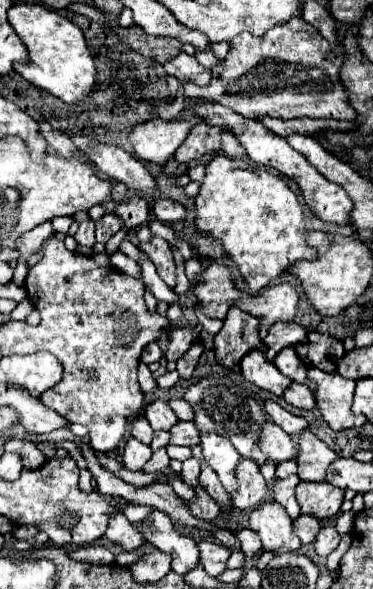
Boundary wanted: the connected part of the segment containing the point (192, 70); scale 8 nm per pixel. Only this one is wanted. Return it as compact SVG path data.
M178 53L174 59L170 59L168 63L164 63L164 71L176 79L188 79L192 81L194 85L200 85L200 87L206 87L210 85L210 69L202 67L196 57L190 57L186 53Z

